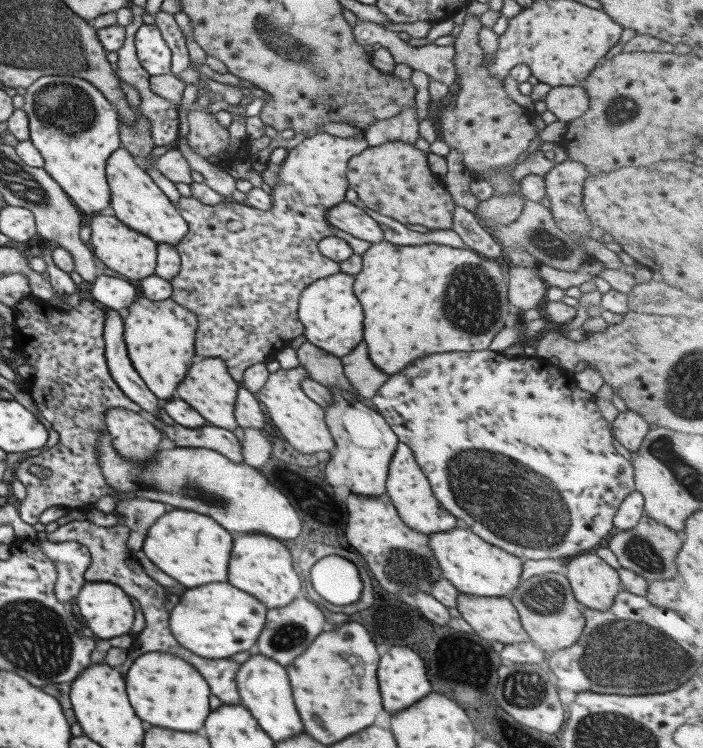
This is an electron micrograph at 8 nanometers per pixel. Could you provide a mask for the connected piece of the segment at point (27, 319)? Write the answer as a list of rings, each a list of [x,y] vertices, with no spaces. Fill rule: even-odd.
[[[25,296],[12,306],[14,334],[12,336],[16,351],[25,359],[25,365],[31,366],[35,372],[30,379],[27,393],[38,408],[40,416],[43,416],[59,436],[58,442],[50,448],[44,449],[39,455],[19,460],[15,465],[13,474],[25,487],[27,495],[24,500],[16,504],[18,517],[28,525],[38,521],[38,516],[51,508],[61,506],[67,510],[78,509],[88,511],[103,496],[110,496],[115,501],[130,499],[132,494],[113,492],[107,484],[98,463],[96,453],[96,439],[99,431],[105,431],[104,414],[108,408],[126,408],[145,416],[144,410],[133,404],[109,376],[104,360],[104,340],[102,328],[104,325],[104,312],[101,307],[92,300],[83,299],[75,309],[67,312],[57,312],[48,302],[33,296]],[[29,465],[45,467],[50,470],[49,476],[37,479],[29,472]]]

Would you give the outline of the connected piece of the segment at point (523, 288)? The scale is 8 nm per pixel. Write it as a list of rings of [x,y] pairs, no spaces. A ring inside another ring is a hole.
[[[513,265],[507,271],[508,301],[521,312],[538,308],[545,301],[547,284],[538,277],[538,265]]]

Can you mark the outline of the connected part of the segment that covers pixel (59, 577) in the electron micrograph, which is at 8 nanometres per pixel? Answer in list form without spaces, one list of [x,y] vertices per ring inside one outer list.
[[[36,541],[42,553],[53,563],[56,572],[54,595],[62,603],[75,598],[84,583],[84,572],[90,565],[88,548],[75,541]]]

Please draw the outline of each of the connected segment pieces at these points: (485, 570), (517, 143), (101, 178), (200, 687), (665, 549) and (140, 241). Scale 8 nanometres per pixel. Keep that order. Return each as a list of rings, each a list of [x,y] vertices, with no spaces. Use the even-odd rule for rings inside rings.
[[[461,524],[445,532],[428,534],[428,547],[441,576],[459,593],[478,597],[504,597],[521,582],[523,559],[481,540],[471,529]]]
[[[467,14],[460,32],[452,40],[459,90],[453,106],[441,108],[433,116],[433,126],[438,138],[442,138],[449,148],[459,151],[461,164],[471,178],[486,180],[492,186],[493,194],[500,195],[513,193],[511,185],[517,181],[508,179],[507,172],[495,173],[495,168],[509,165],[525,152],[530,141],[536,138],[536,126],[531,124],[529,110],[512,101],[503,91],[502,82],[489,72],[488,56],[477,45],[477,33],[481,28],[479,16]]]
[[[40,76],[22,96],[22,111],[28,116],[29,140],[43,158],[43,170],[63,189],[82,213],[99,212],[110,204],[104,168],[111,152],[120,147],[119,116],[112,104],[90,82],[74,76]]]
[[[147,652],[137,656],[137,660],[133,660],[125,672],[125,690],[135,714],[153,726],[179,732],[195,732],[203,726],[203,720],[209,714],[209,688],[205,680],[193,666],[173,654]]]
[[[642,516],[636,525],[617,532],[607,543],[621,568],[630,570],[646,581],[667,580],[678,577],[674,560],[682,543],[682,535],[663,526],[656,520]]]
[[[97,215],[91,218],[90,239],[87,241],[92,254],[103,264],[119,274],[125,276],[126,280],[141,280],[146,276],[154,274],[156,265],[156,242],[148,236],[127,228],[114,216]]]

